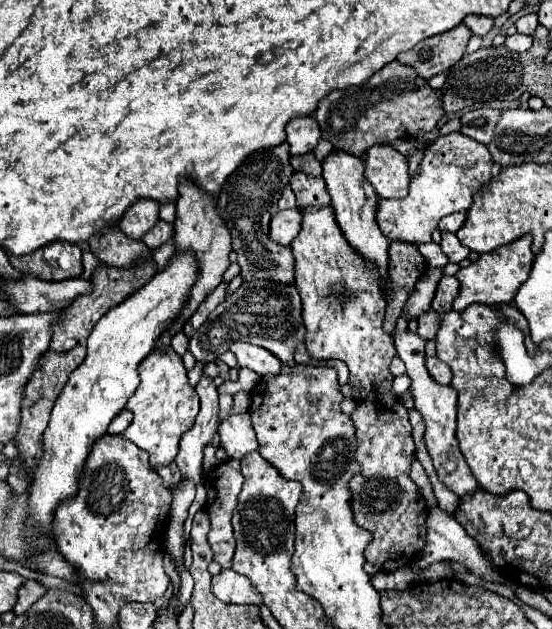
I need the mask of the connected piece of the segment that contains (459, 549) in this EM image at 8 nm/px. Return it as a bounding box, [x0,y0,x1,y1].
[414,505,506,583]

